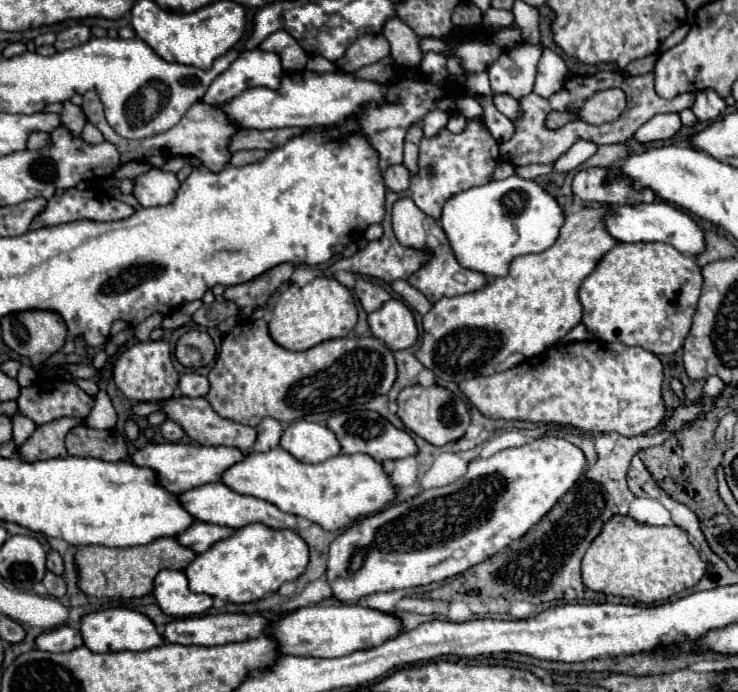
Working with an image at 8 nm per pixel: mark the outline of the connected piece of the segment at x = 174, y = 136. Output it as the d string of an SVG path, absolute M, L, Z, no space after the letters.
M89 90L89 92L83 94L83 112L85 112L87 120L103 132L105 140L111 142L119 150L121 164L125 164L129 160L141 160L143 162L153 154L159 154L159 156L167 156L167 154L171 154L171 156L197 156L203 162L203 166L207 166L213 172L219 172L231 160L231 150L229 150L231 138L235 138L235 134L241 132L241 128L237 124L233 124L221 108L207 106L205 102L195 102L187 110L187 114L179 120L179 124L175 124L165 134L157 134L157 138L145 138L145 140L127 140L127 138L119 136L109 126L105 114L103 114L103 104L101 104L99 96L95 94L95 90Z

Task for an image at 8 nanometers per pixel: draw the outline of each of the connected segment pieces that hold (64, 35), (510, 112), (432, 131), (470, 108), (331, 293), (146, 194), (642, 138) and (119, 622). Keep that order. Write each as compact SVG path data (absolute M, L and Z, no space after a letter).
M75 24L75 26L63 28L63 30L57 34L55 48L57 48L57 50L67 50L67 48L71 48L71 46L79 46L79 44L87 42L89 38L91 38L89 28L87 28L85 24Z
M499 94L499 96L493 96L493 102L497 106L497 110L501 114L505 114L509 120L519 120L523 118L523 110L519 110L519 102L507 94Z
M435 110L431 114L427 114L427 118L423 120L423 136L425 138L433 138L445 124L447 124L447 114L441 110Z
M459 96L457 106L459 106L459 112L469 120L483 120L483 106L473 96Z
M319 276L305 286L291 284L273 306L273 318L269 320L271 338L287 350L309 350L325 340L347 336L357 324L357 306L351 292L335 278Z
M151 170L139 178L135 178L133 194L141 206L167 206L175 200L179 190L179 180L171 172Z
M657 114L647 124L643 124L633 138L641 144L649 144L655 140L671 140L681 130L679 114Z
M109 608L93 612L81 618L81 634L85 644L93 652L119 652L119 650L149 650L151 646L163 646L165 638L157 632L151 618L129 608Z

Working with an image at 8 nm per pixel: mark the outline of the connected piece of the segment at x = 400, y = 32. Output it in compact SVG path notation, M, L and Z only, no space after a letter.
M391 18L385 22L383 36L389 40L391 56L397 64L415 66L421 62L423 52L419 50L419 36L399 18Z

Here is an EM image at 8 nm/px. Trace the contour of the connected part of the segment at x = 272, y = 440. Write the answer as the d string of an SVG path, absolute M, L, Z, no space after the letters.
M265 418L259 426L257 426L257 442L253 446L255 452L267 452L267 450L275 450L279 448L281 436L283 436L283 426L279 420L275 418Z

